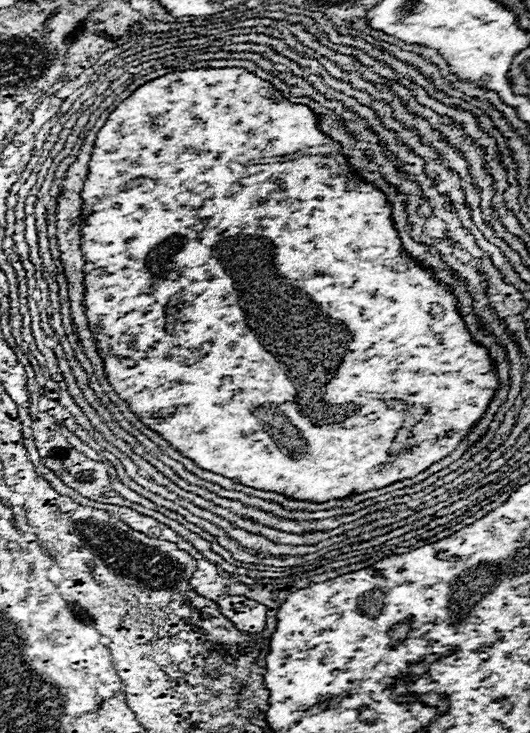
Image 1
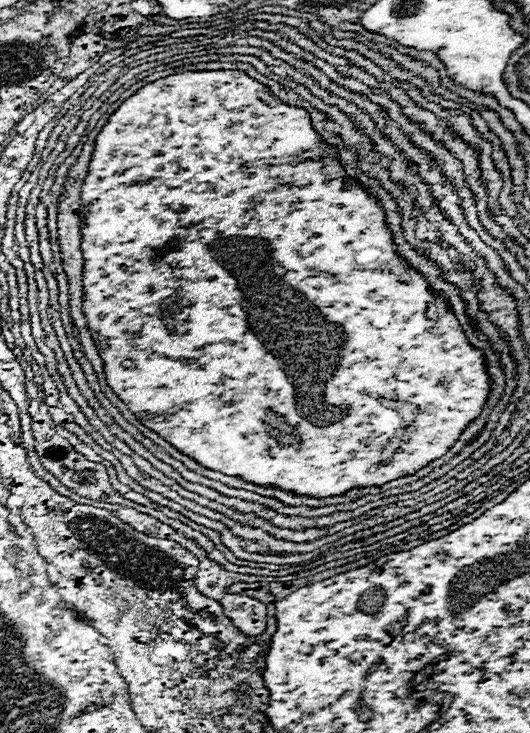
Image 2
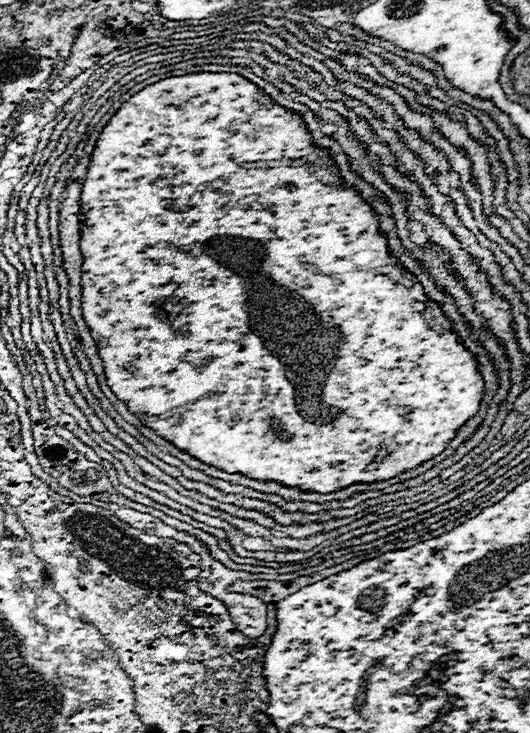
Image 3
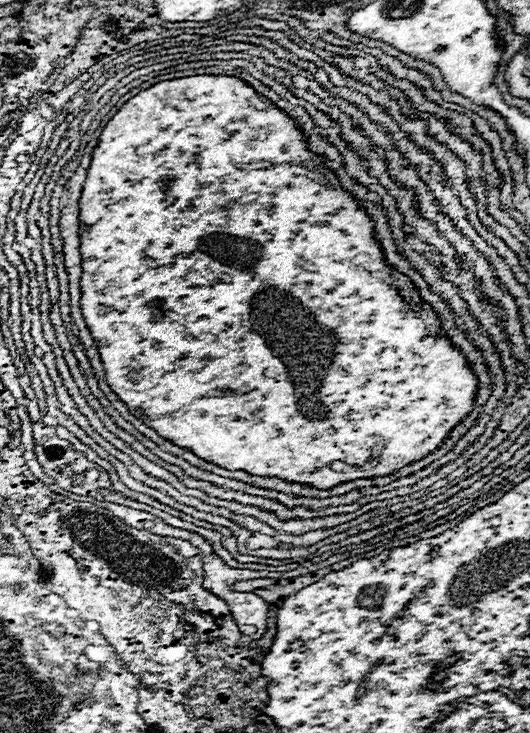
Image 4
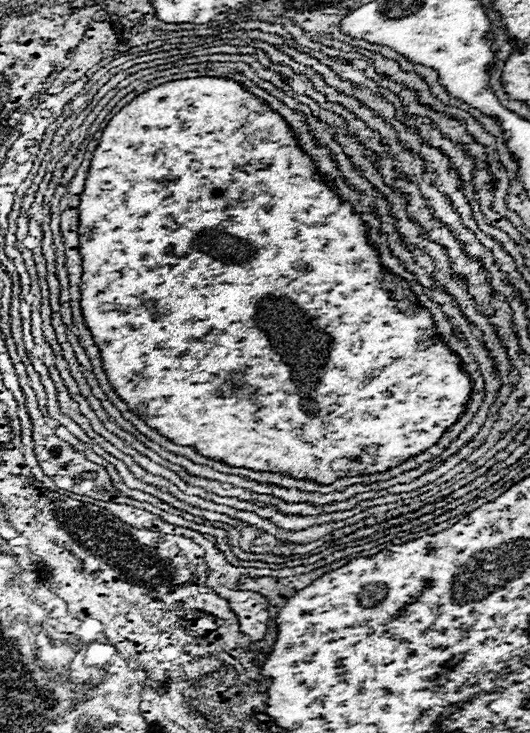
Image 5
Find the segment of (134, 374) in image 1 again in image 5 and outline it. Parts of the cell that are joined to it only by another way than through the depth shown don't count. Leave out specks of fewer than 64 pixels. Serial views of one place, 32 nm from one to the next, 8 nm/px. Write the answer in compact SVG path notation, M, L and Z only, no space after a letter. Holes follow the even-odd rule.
M186 78L186 80L176 80L176 82L166 82L160 84L144 94L140 94L138 98L134 98L130 104L126 104L104 128L104 134L100 138L98 148L92 154L92 166L84 184L84 192L80 198L80 254L82 254L82 284L80 284L80 292L82 292L82 310L84 310L84 318L88 322L88 328L92 330L94 342L100 346L100 354L102 354L102 364L106 370L106 376L114 388L114 392L128 404L128 408L132 408L130 412L142 416L148 426L156 428L162 436L170 438L174 444L180 446L194 446L200 454L208 456L208 458L216 458L216 460L224 460L230 466L244 466L244 468L252 468L252 470L272 470L272 472L288 472L296 478L314 478L320 484L330 484L334 482L338 476L356 476L356 474L370 474L370 472L380 472L380 470L388 470L398 466L400 462L408 460L410 456L416 456L420 452L424 452L426 448L430 448L440 436L442 432L452 426L458 416L464 412L464 404L468 400L468 394L472 390L470 380L464 372L460 372L458 368L458 358L456 354L452 354L436 336L434 332L434 324L430 318L428 310L422 310L416 304L416 296L410 294L408 286L404 280L390 276L388 272L384 272L378 264L378 256L374 252L374 248L368 244L366 238L366 228L360 220L358 214L352 212L352 206L348 202L340 202L338 196L334 192L330 192L330 188L326 184L322 184L320 176L314 172L314 164L310 162L308 156L302 154L302 150L292 144L290 152L276 152L276 138L280 138L280 130L284 130L284 138L292 138L286 122L268 108L268 104L264 104L260 98L252 96L250 92L246 92L238 82L234 80L226 80L226 78ZM258 160L262 164L269 165L264 170L238 170L238 166L252 166L258 164Z

